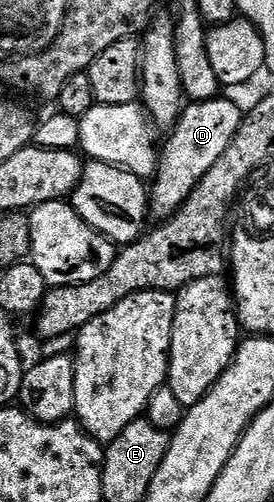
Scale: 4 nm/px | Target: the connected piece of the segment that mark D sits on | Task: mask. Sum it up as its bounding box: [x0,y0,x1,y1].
[149,95,244,219]

